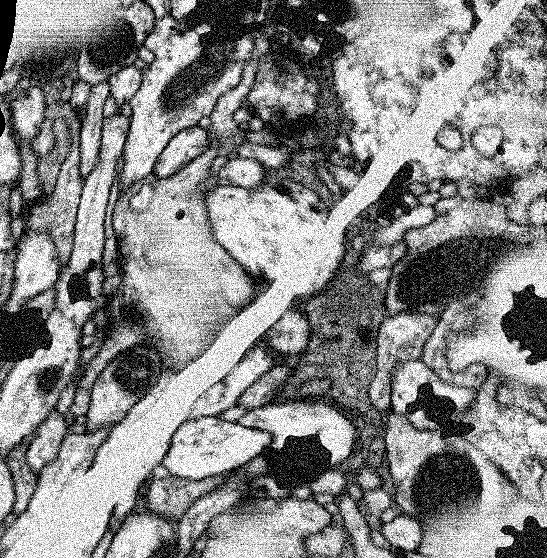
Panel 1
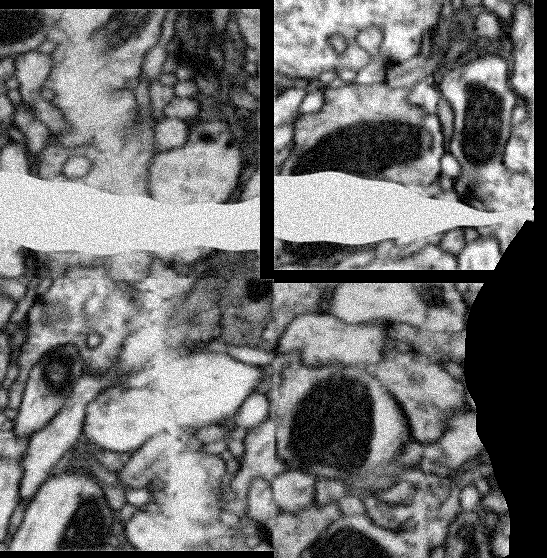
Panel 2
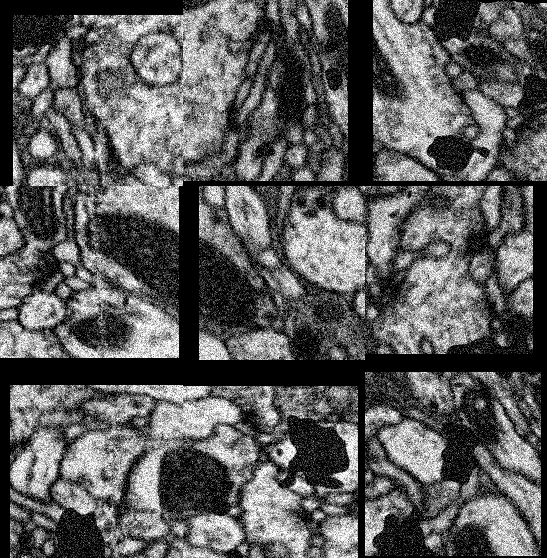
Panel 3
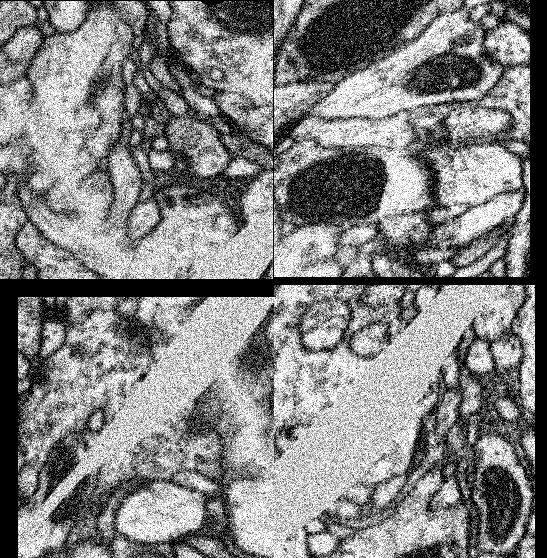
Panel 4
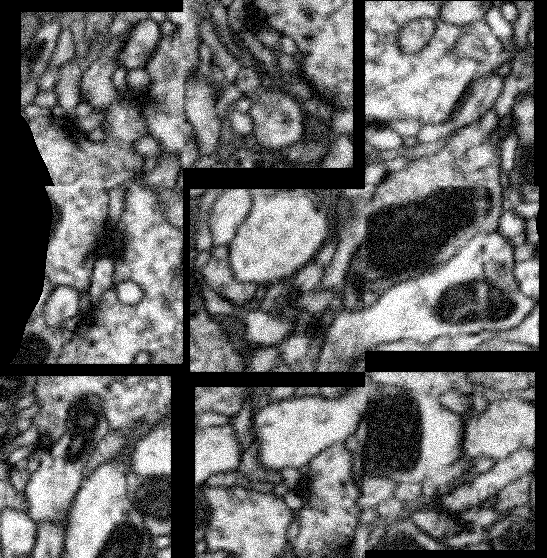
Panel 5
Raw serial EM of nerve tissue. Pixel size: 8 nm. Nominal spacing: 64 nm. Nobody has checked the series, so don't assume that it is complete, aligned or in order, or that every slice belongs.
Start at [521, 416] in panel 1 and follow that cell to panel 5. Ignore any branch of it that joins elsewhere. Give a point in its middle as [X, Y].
[508, 426]

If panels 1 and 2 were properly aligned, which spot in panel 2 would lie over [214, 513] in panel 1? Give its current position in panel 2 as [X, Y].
[137, 486]

